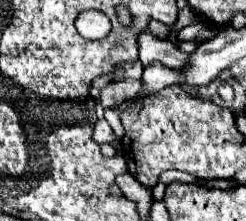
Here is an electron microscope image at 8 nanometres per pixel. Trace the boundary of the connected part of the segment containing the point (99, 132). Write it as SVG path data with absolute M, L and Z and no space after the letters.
M99 119L95 123L95 129L93 129L93 139L97 139L97 143L109 143L109 145L117 145L119 139L117 135L113 133L113 129L109 127L109 123L105 119Z

